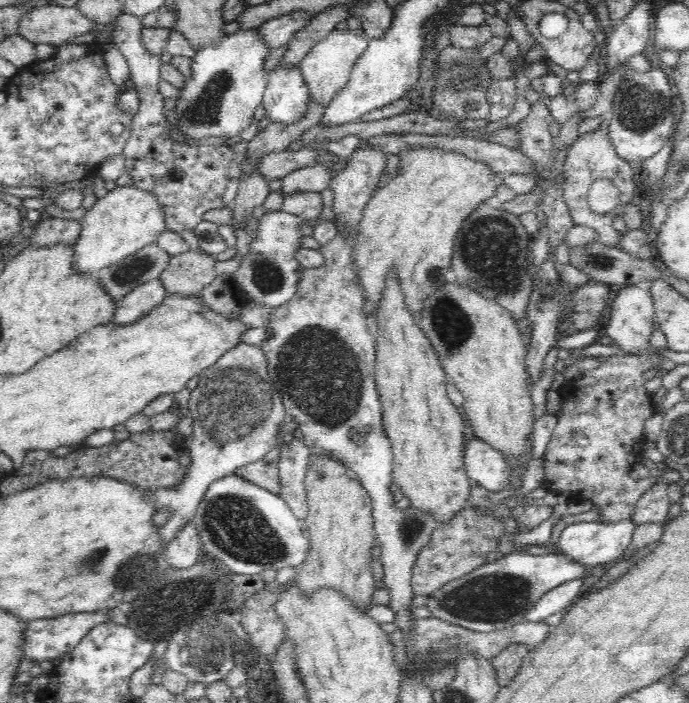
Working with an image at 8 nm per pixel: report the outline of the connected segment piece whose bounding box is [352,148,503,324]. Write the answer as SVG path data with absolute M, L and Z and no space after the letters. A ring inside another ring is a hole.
M410 148L400 152L399 158L401 173L392 176L391 181L377 189L365 204L355 236L352 261L357 267L359 284L365 290L365 314L370 314L373 322L382 292L386 288L386 276L393 270L398 277L406 308L411 312L416 324L419 324L424 300L430 294L434 294L446 278L452 260L454 240L462 228L464 219L476 210L481 202L495 201L496 186L503 182L503 179L501 174L493 172L485 162L453 150Z

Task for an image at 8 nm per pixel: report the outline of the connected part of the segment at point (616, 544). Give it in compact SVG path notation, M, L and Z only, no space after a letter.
M632 518L618 523L580 522L579 524L570 524L562 530L555 549L580 564L587 564L587 566L613 564L624 556L634 534L634 528L637 527Z

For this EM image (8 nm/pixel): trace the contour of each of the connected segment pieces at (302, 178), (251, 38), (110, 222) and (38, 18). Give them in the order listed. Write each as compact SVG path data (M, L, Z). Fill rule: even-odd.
M314 164L306 168L298 168L282 179L281 193L284 196L294 192L322 192L329 187L336 176L325 164Z
M254 29L236 31L198 50L190 63L191 77L185 77L186 84L179 89L174 106L178 129L185 138L192 141L208 136L234 138L246 130L256 109L263 104L267 87L264 61L270 53L270 47Z
M134 185L117 186L97 199L92 208L86 211L81 225L80 236L73 245L73 270L80 274L96 274L106 266L118 264L145 246L156 243L158 236L166 231L162 207L157 196Z
M47 5L27 13L19 23L18 33L20 37L26 38L34 46L48 44L62 50L68 42L96 30L98 30L98 25L90 18L83 16L76 6L66 8L58 5Z

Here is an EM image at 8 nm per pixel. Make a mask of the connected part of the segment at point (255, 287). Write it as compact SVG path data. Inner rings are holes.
M276 210L259 214L257 238L250 244L250 252L243 257L243 262L233 274L232 283L235 288L246 292L248 302L277 307L292 299L305 269L296 261L296 254L301 249L300 238L312 236L313 227L308 220L291 212Z

